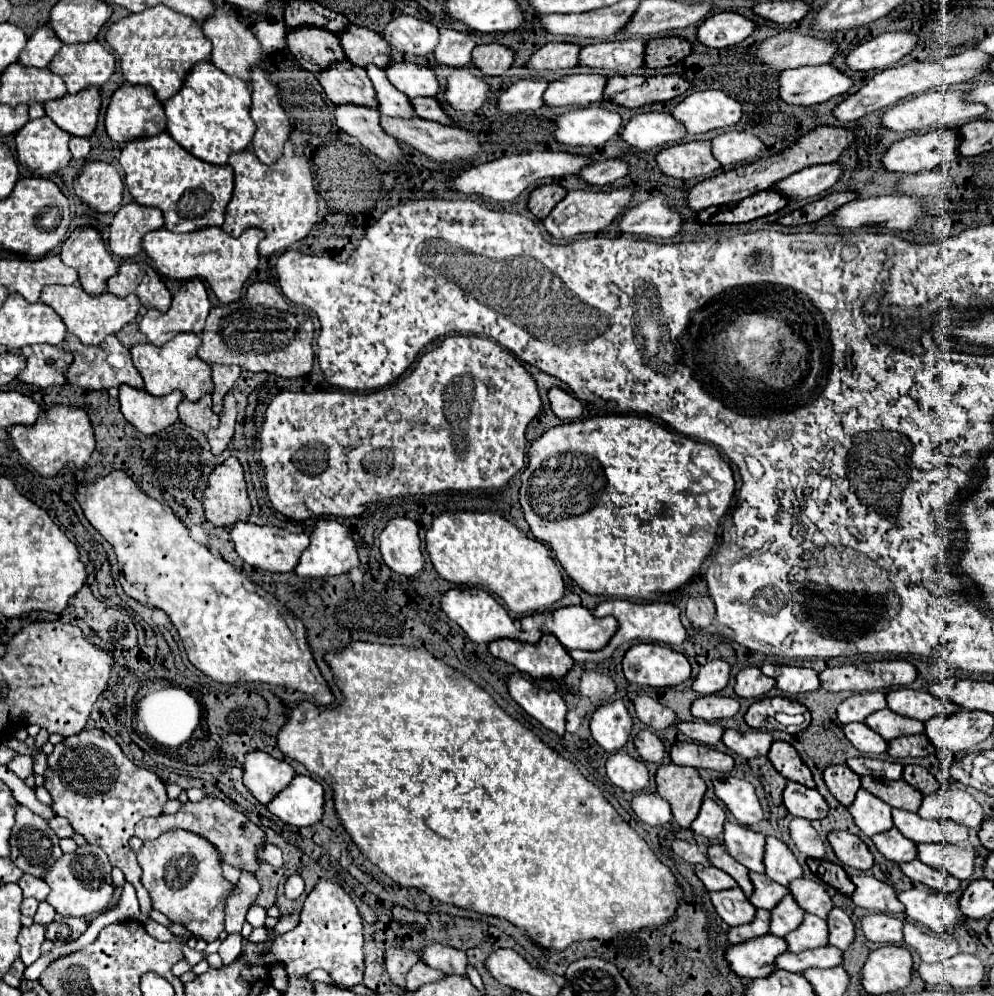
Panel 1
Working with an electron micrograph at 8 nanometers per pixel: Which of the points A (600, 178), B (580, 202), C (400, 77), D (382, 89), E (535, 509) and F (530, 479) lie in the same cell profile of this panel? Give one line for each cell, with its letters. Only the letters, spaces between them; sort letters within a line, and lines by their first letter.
A
B
C
D
E F

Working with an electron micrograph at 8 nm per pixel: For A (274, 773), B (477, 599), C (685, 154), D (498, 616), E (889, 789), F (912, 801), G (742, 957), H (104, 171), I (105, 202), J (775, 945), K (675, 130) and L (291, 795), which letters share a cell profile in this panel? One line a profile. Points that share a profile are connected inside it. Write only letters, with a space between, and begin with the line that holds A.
A
B D
C
E F
G J
H I
K
L

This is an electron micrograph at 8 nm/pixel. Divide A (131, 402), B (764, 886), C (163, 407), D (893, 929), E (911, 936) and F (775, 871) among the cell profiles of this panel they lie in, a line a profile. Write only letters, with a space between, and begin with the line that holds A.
A C
B
D
E
F

